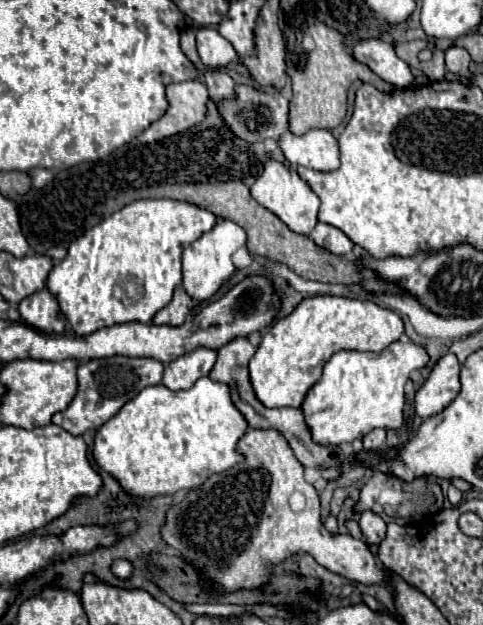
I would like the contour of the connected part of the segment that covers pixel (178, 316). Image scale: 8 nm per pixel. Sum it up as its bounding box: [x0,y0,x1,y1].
[153,288,191,326]

